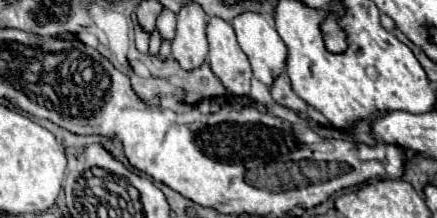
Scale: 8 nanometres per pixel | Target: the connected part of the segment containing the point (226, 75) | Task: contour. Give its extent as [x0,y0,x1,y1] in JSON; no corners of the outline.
[207,19,251,97]

